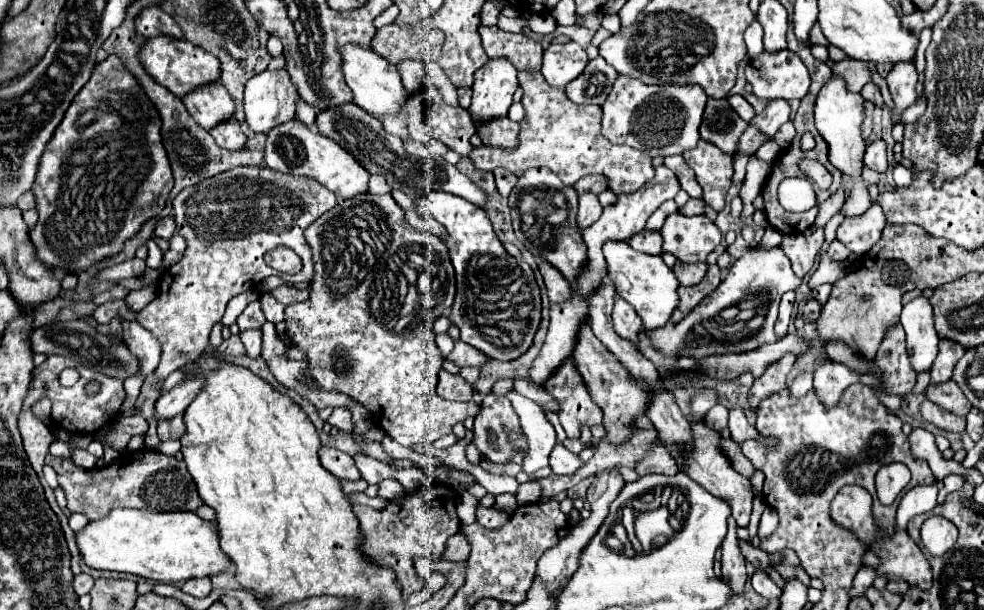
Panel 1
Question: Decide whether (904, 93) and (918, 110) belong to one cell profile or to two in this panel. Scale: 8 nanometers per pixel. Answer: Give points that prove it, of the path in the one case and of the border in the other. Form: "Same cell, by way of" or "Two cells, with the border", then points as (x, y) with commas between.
Two cells, with the border (902, 123), (902, 113), (904, 113), (904, 111), (908, 109), (908, 107), (914, 105), (914, 103), (918, 101), (919, 97)

